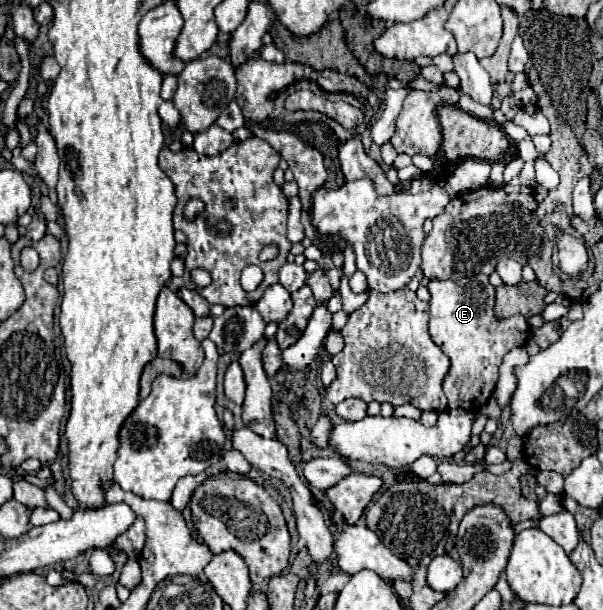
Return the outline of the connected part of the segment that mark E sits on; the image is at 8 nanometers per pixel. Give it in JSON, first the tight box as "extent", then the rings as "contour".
{"extent":[427,274,529,412],"contour":[[[483,274],[461,278],[459,282],[431,280],[427,288],[431,292],[429,334],[451,360],[451,368],[443,382],[449,408],[477,412],[487,404],[495,390],[501,358],[527,342],[529,324],[523,316],[499,318],[495,314],[495,288]]]}

